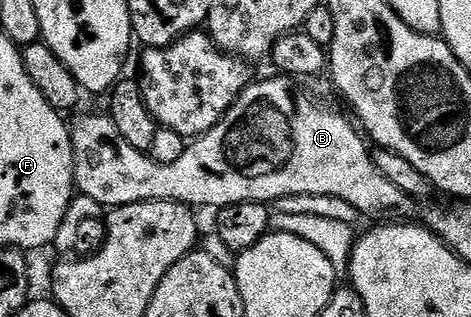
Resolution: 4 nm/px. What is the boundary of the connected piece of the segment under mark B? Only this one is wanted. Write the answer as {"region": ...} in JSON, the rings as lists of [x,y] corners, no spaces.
{"region":[[[261,80],[250,83],[248,88],[243,89],[241,97],[233,103],[231,110],[227,110],[225,117],[213,127],[205,136],[196,137],[186,147],[183,155],[175,162],[170,164],[160,164],[155,162],[152,156],[135,150],[135,146],[131,146],[131,142],[127,142],[127,138],[123,138],[123,134],[119,134],[119,126],[115,126],[115,122],[107,114],[101,116],[81,116],[77,121],[71,124],[71,139],[73,142],[73,178],[75,188],[82,196],[90,196],[95,201],[104,205],[106,209],[112,210],[122,208],[128,204],[139,204],[142,200],[174,200],[177,204],[188,204],[201,208],[213,208],[212,210],[220,210],[229,204],[238,204],[239,202],[247,202],[248,200],[260,200],[262,202],[274,202],[284,196],[334,196],[337,199],[343,199],[344,202],[350,203],[351,206],[357,208],[358,213],[369,216],[385,216],[381,218],[409,218],[413,212],[414,197],[404,196],[398,188],[375,166],[371,155],[371,148],[363,139],[362,133],[349,125],[350,117],[348,115],[340,116],[337,112],[332,112],[329,108],[324,108],[321,104],[316,104],[313,100],[308,100],[305,96],[292,96],[289,93],[288,81],[282,80]]]}

